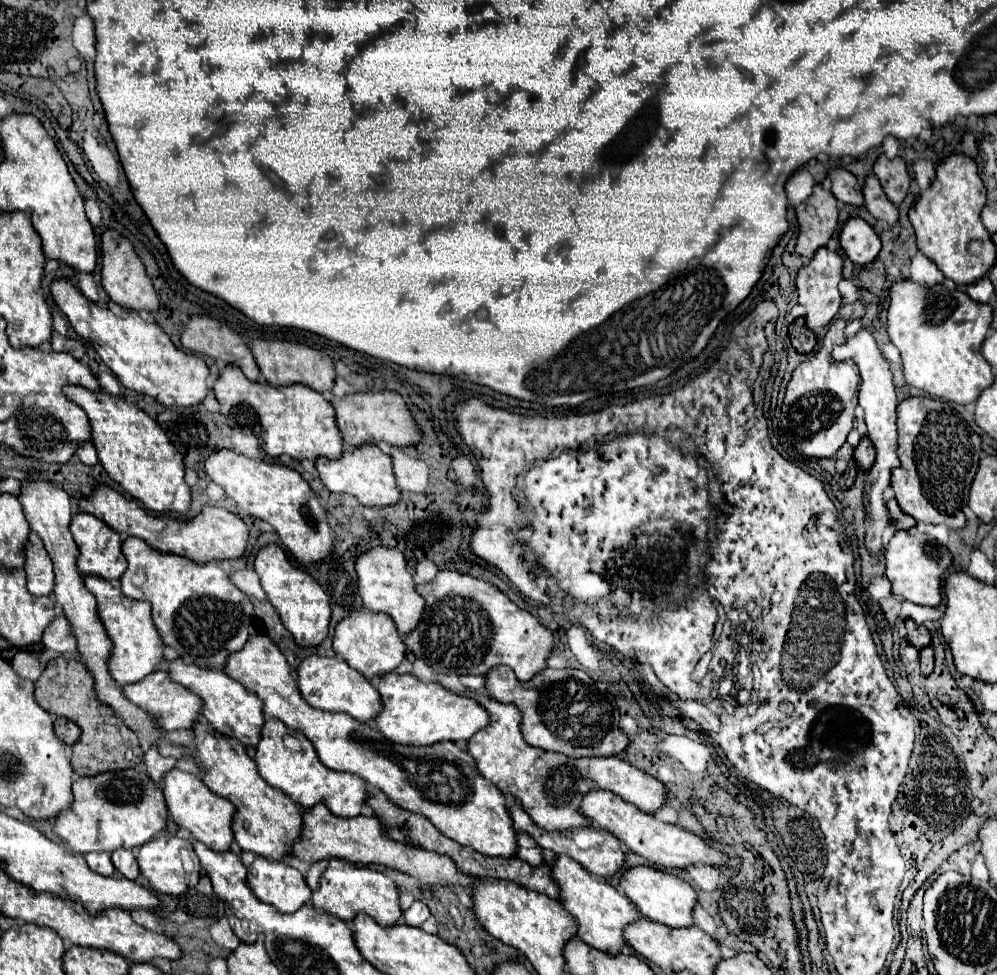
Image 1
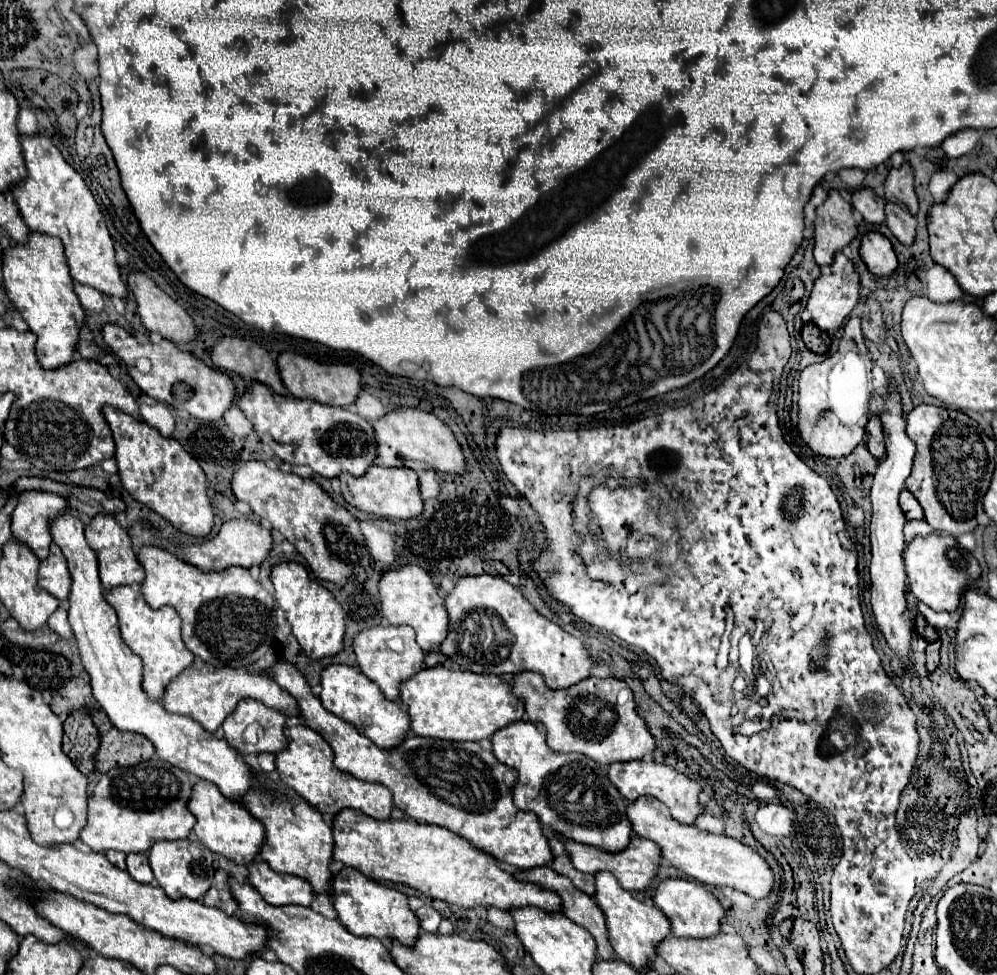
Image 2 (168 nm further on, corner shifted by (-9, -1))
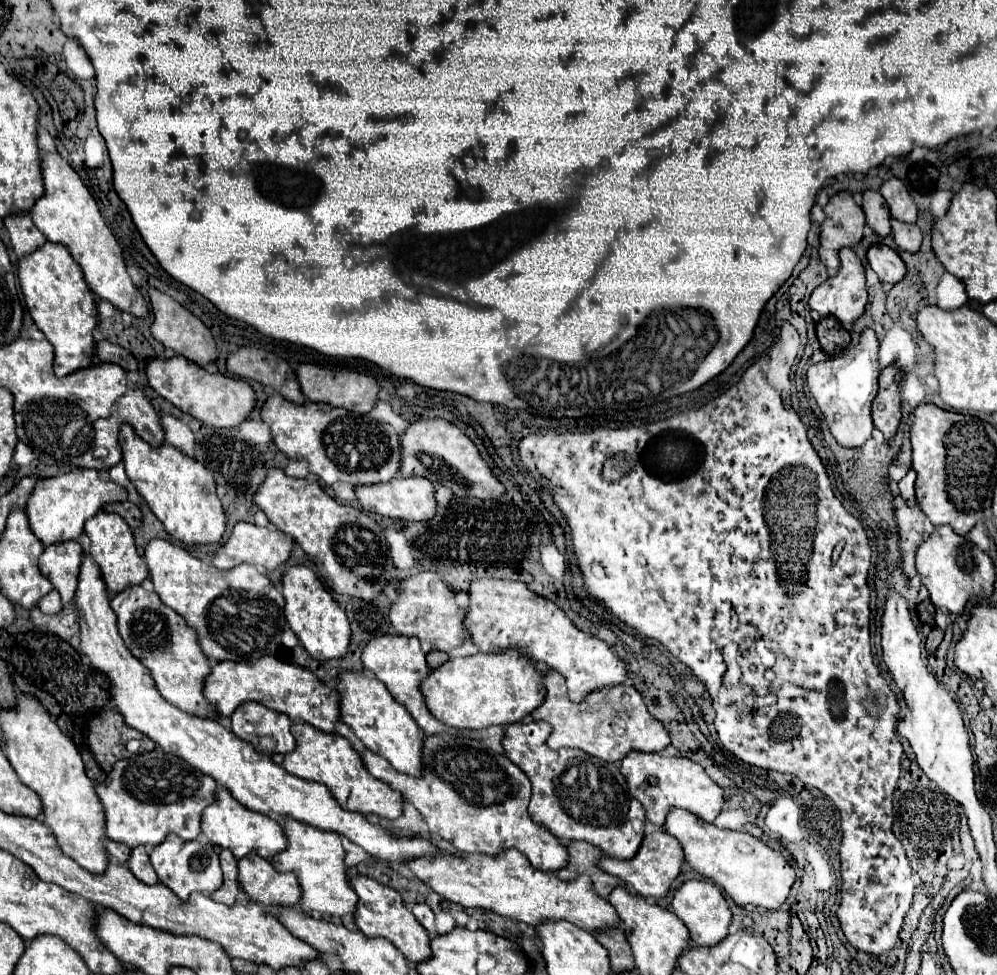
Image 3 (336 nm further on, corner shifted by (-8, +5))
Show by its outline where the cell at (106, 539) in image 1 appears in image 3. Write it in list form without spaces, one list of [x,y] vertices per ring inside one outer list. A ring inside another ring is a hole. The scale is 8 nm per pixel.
[[[100,511],[100,513],[96,513],[94,517],[90,517],[86,521],[84,533],[90,539],[88,553],[100,565],[102,579],[104,579],[104,583],[106,583],[106,587],[110,591],[118,593],[118,591],[126,589],[128,585],[140,585],[148,577],[148,567],[146,567],[146,563],[142,561],[142,557],[136,551],[134,537],[132,537],[132,529],[128,527],[128,523],[120,515]]]

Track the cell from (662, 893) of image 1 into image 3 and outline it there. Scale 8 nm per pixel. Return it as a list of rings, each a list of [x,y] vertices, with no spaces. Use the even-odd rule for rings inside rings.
[[[686,881],[682,883],[674,895],[672,895],[672,911],[684,921],[684,925],[690,931],[690,939],[694,945],[716,945],[728,935],[728,925],[730,925],[730,909],[728,903],[722,895],[722,891],[706,881]]]

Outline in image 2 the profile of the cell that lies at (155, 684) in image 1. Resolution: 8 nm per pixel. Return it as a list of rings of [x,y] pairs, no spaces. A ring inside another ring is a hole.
[[[203,665],[201,669],[197,667],[185,669],[175,681],[171,681],[171,685],[167,685],[161,705],[167,707],[171,713],[187,715],[199,721],[207,731],[215,733],[223,725],[223,721],[231,715],[235,705],[245,697],[261,701],[267,707],[283,713],[285,717],[299,717],[297,701],[285,689],[281,689],[267,671],[247,671],[235,667],[217,669],[211,665]]]

